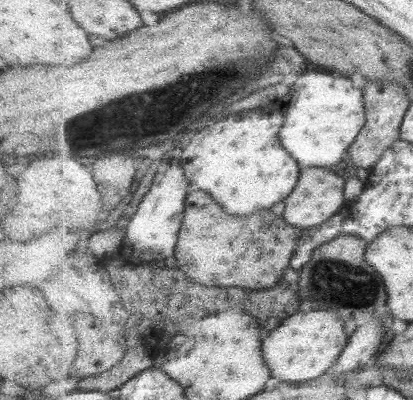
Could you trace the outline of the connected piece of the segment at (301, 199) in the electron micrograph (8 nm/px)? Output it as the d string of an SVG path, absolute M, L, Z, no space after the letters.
M303 167L301 169L301 177L297 189L295 189L294 193L284 201L286 205L284 213L282 214L283 217L291 225L297 226L299 229L310 229L324 224L344 208L346 204L346 201L344 200L344 185L346 182L344 180L345 177L339 172L334 174L330 168Z

